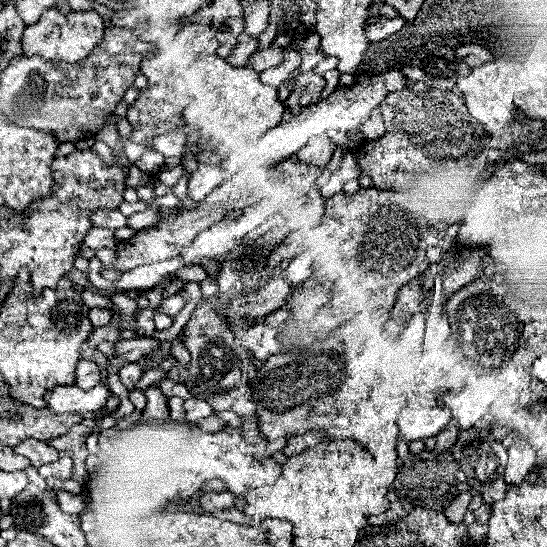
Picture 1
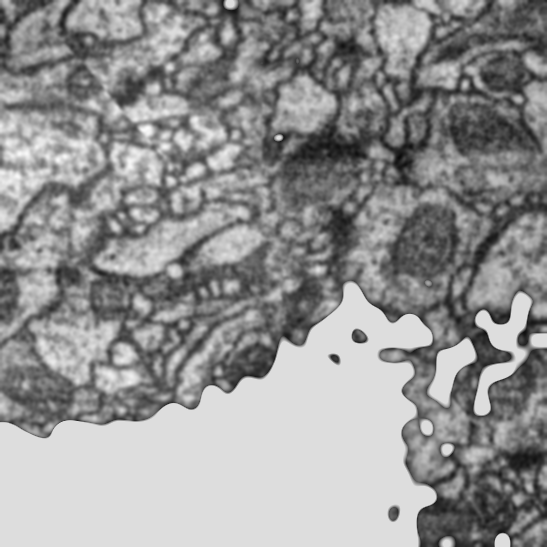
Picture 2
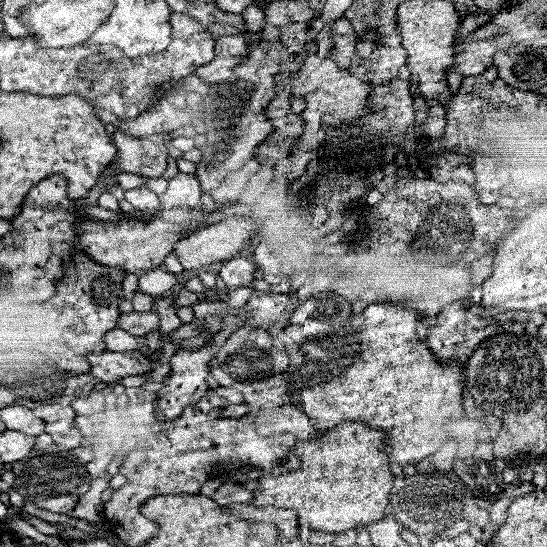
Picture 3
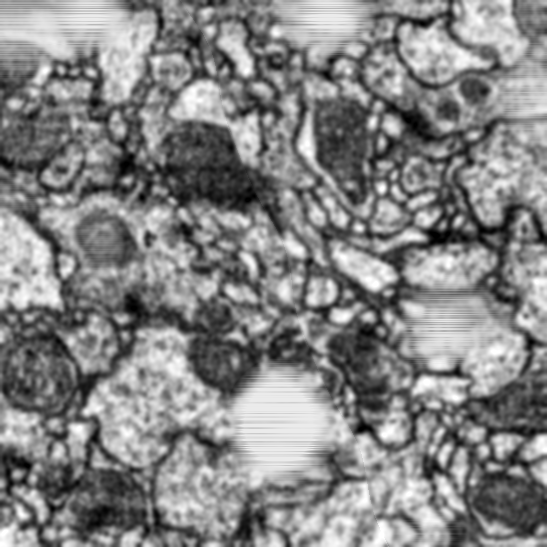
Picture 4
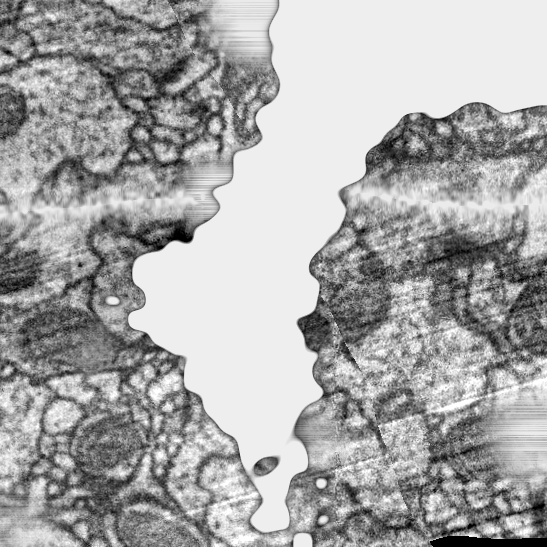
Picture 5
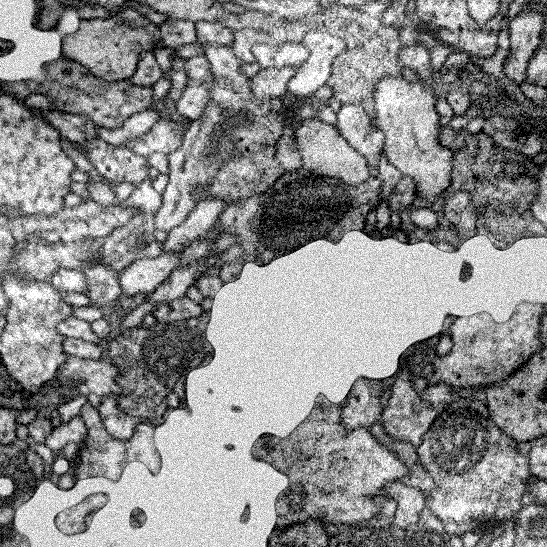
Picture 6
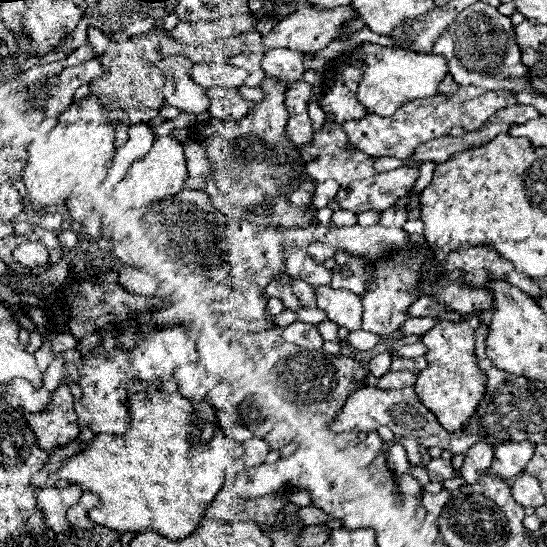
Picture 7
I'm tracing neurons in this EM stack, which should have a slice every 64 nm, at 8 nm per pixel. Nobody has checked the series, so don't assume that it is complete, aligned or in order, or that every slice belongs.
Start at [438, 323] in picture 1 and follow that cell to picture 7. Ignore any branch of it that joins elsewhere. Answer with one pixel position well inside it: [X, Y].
[159, 475]

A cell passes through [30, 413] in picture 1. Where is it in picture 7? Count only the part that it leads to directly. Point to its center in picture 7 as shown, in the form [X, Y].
[514, 410]

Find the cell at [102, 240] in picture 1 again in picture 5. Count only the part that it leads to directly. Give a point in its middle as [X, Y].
[166, 153]

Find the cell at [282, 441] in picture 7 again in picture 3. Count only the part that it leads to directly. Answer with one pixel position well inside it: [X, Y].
[233, 395]

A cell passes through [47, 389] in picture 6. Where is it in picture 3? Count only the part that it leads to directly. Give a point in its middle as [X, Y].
[108, 367]

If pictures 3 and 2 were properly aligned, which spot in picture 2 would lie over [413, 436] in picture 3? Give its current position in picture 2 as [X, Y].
[419, 467]

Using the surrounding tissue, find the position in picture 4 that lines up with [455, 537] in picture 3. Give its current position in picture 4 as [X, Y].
[84, 537]

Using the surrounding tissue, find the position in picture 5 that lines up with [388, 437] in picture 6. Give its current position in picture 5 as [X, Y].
[474, 325]

